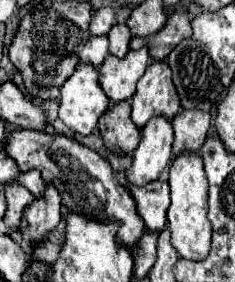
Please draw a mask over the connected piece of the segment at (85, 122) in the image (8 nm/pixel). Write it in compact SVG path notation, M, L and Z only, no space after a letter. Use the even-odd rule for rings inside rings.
M77 66L61 88L59 118L77 134L91 134L109 108L109 98L99 86L99 72L93 66Z

